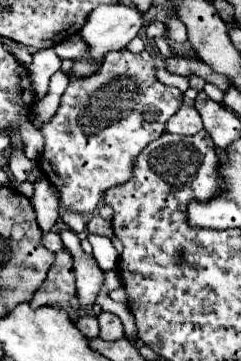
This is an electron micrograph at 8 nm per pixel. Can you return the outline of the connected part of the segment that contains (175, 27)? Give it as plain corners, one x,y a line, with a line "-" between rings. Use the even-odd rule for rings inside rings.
167,18
165,22
167,28
167,38
175,40
175,42
187,42
187,34
185,34
185,26
179,18

